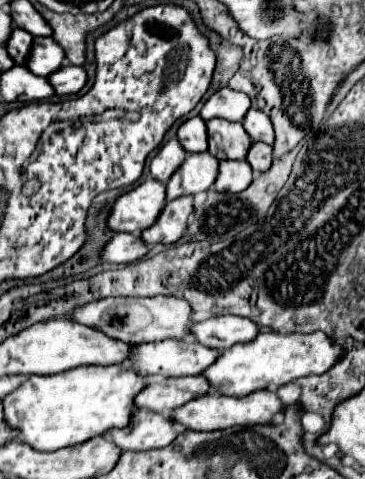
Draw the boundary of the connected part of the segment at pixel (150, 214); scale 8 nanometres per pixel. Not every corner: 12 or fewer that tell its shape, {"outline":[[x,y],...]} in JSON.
{"outline":[[145,180],[117,198],[107,224],[141,232],[165,204],[165,184]]}

